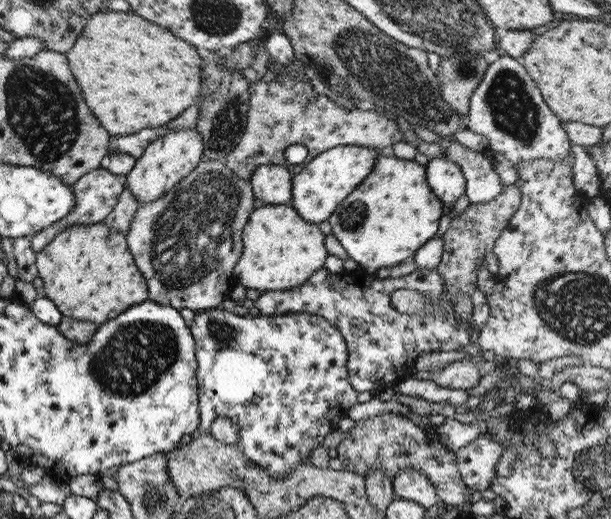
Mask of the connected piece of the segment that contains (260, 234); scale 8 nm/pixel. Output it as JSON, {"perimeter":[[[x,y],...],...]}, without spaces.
{"perimeter":[[[267,204],[254,208],[242,228],[242,251],[233,268],[238,284],[259,293],[301,285],[323,267],[327,256],[324,238],[318,224],[302,220],[291,205]]]}

